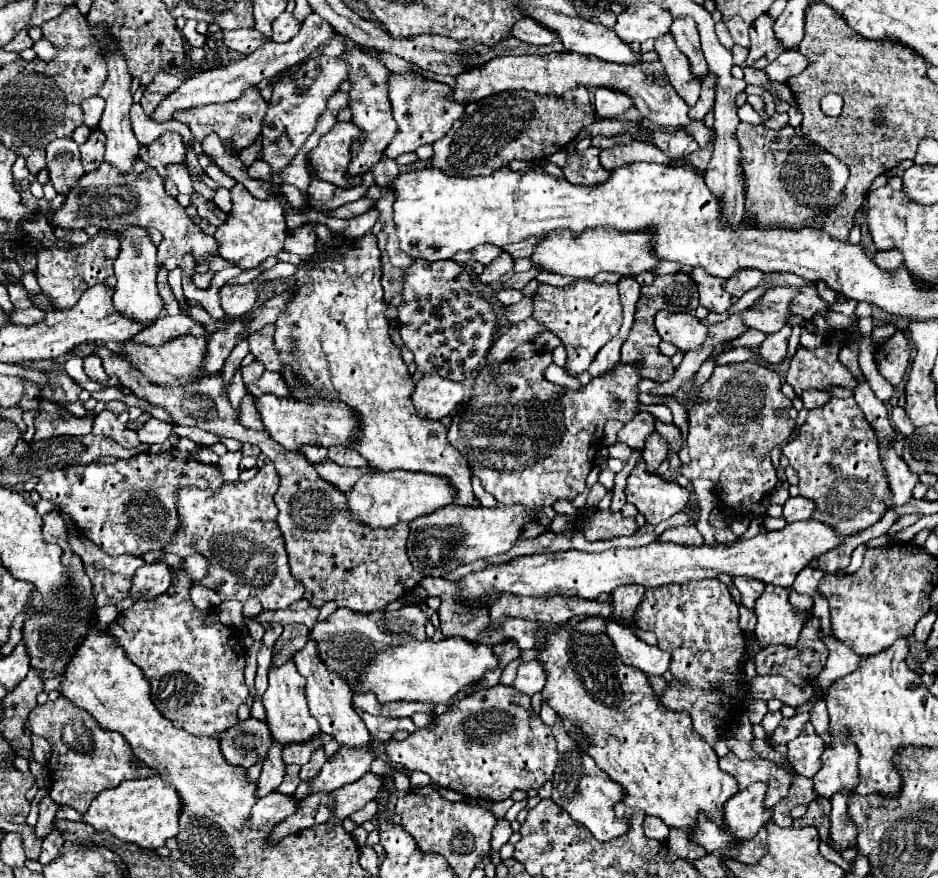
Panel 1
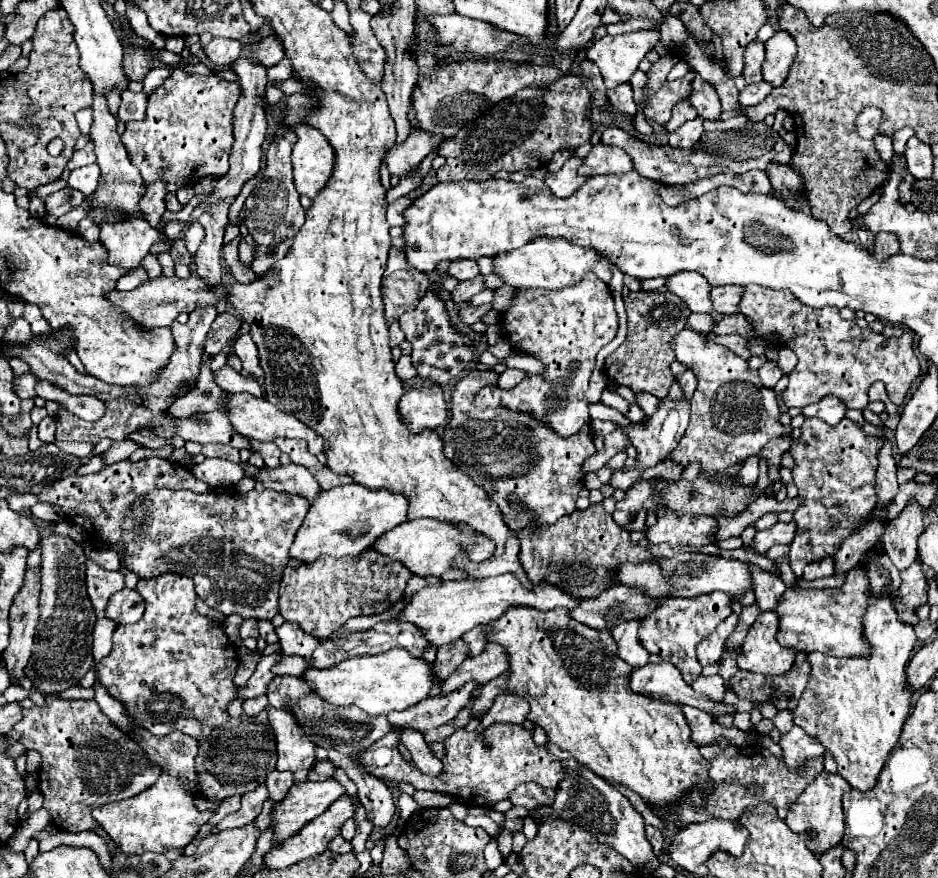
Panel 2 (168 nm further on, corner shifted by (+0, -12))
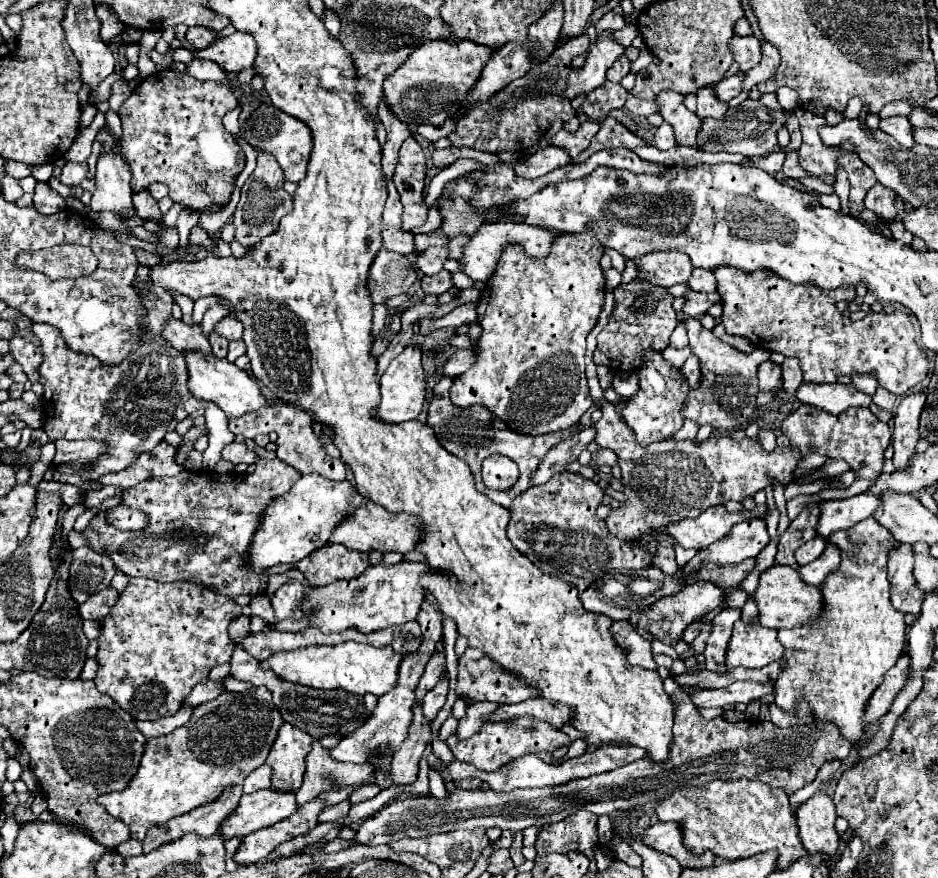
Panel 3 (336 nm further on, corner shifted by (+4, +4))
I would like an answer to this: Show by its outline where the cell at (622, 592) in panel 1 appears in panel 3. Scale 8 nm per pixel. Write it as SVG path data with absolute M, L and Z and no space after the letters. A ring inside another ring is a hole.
M617 620L611 624L611 636L615 636L615 642L627 652L627 660L633 666L655 670L657 664L651 656L651 642L645 640L635 632L631 622Z

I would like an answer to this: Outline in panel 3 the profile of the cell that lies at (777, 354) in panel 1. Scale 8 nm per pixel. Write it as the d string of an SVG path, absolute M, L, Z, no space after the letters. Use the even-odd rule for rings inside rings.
M767 360L759 366L759 388L761 390L773 390L779 386L779 378L781 378L781 366Z

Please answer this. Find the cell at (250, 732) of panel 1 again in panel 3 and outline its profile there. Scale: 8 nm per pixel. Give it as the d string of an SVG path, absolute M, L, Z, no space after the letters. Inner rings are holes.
M253 688L243 694L223 692L215 700L195 708L187 724L167 736L151 738L145 746L141 766L127 788L99 796L99 804L129 826L133 840L143 840L151 826L217 800L229 786L243 784L267 760L281 724L283 718L271 702L267 688ZM157 742L171 744L165 748Z

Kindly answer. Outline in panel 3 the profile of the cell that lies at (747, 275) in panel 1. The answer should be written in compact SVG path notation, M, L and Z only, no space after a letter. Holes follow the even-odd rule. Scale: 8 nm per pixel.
M695 268L689 280L689 286L695 292L715 292L717 290L717 280L715 274L711 270L703 270L703 268Z

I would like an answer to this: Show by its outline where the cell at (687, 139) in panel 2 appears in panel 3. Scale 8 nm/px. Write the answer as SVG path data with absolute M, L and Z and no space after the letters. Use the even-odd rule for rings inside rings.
M663 122L663 124L659 126L659 130L657 130L653 142L655 142L655 146L657 146L659 150L669 150L671 146L675 146L675 134L673 134L673 128L671 128L667 122Z

